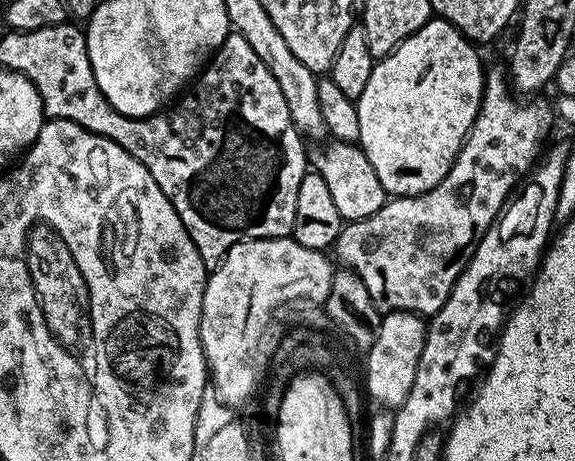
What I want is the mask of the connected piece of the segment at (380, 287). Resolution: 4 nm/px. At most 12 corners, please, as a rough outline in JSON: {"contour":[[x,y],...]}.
{"contour":[[504,66],[427,193],[342,226],[378,312],[432,317],[542,154]]}

